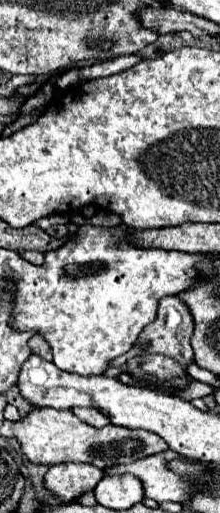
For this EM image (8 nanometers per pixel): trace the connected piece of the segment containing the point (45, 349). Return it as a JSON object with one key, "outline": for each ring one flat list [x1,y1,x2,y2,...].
{"outline":[[34,334,34,336,30,338,30,350,32,350,32,354,38,354,38,356,44,358,44,360,52,360,50,346,48,346,48,342,46,342,40,334]]}

